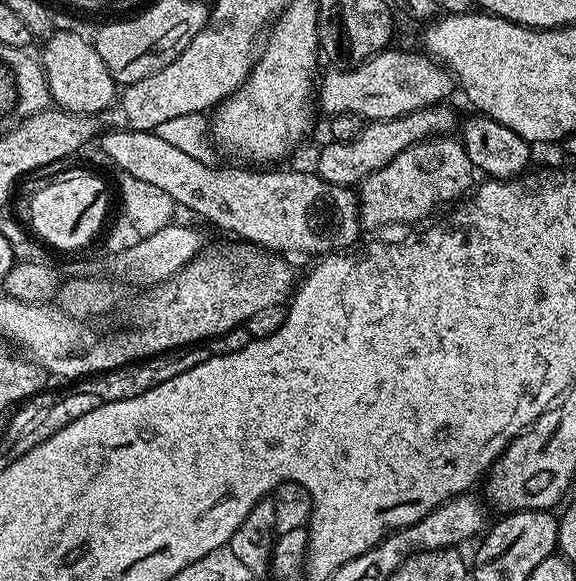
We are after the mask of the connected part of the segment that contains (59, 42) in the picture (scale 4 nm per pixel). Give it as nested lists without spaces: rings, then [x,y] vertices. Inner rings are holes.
[[[58,29],[42,47],[40,62],[46,73],[51,100],[61,110],[71,111],[74,115],[99,115],[114,103],[116,84],[108,65],[100,61],[93,42],[74,31]]]

